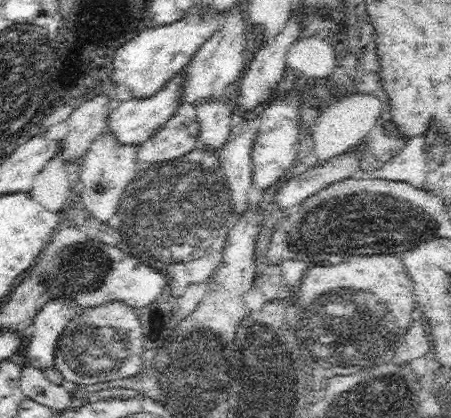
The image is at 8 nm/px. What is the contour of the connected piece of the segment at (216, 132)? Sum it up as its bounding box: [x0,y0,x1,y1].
[194,100,235,151]

